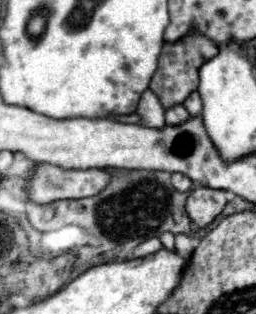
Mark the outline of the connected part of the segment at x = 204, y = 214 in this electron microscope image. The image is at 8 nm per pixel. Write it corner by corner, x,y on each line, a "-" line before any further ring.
196,188
190,192
186,200
186,214
198,228
206,228
216,216
222,214
230,194
226,190
212,190
212,188

